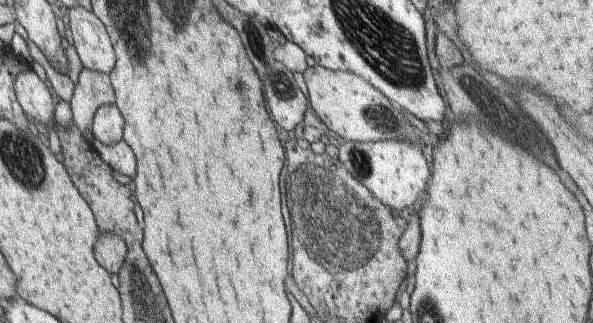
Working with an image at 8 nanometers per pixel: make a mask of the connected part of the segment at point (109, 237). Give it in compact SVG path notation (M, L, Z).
M101 233L94 246L97 262L109 274L119 274L126 261L128 248L126 242L113 233Z

